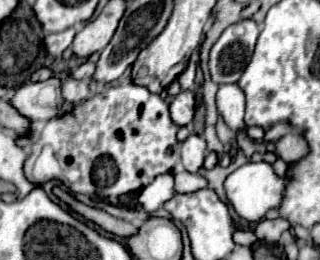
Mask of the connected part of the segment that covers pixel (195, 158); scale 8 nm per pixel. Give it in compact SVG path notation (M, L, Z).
M190 133L190 137L182 143L182 165L184 169L188 169L190 173L198 173L198 169L204 163L208 149L206 149L206 141L202 135Z

